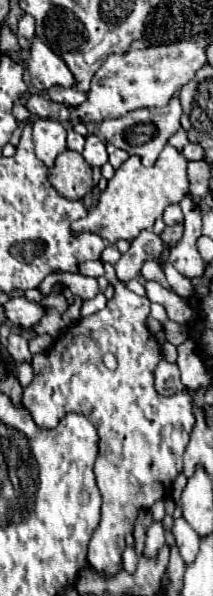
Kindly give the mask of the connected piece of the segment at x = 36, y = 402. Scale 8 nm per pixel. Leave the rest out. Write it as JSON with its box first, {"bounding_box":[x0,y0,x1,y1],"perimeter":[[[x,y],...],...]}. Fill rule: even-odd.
{"bounding_box":[22,281,194,575],"perimeter":[[[118,281],[114,285],[112,299],[102,311],[78,319],[78,323],[74,323],[70,331],[66,331],[64,337],[58,341],[60,345],[52,347],[48,355],[32,357],[34,379],[24,389],[24,397],[22,397],[22,405],[30,411],[36,425],[42,429],[54,429],[56,423],[64,417],[64,413],[80,413],[88,417],[98,429],[100,451],[94,465],[94,473],[96,473],[98,489],[102,493],[102,521],[92,535],[88,547],[88,561],[98,573],[108,573],[108,575],[116,575],[122,569],[122,551],[126,547],[124,537],[126,533],[132,531],[138,511],[152,507],[156,501],[168,495],[174,477],[182,471],[182,453],[194,429],[192,395],[180,393],[186,387],[180,383],[178,365],[162,359],[160,345],[146,325],[148,315],[150,315],[148,297],[136,295],[124,283]],[[106,353],[114,353],[118,361],[116,371],[106,369],[102,361]]]}

